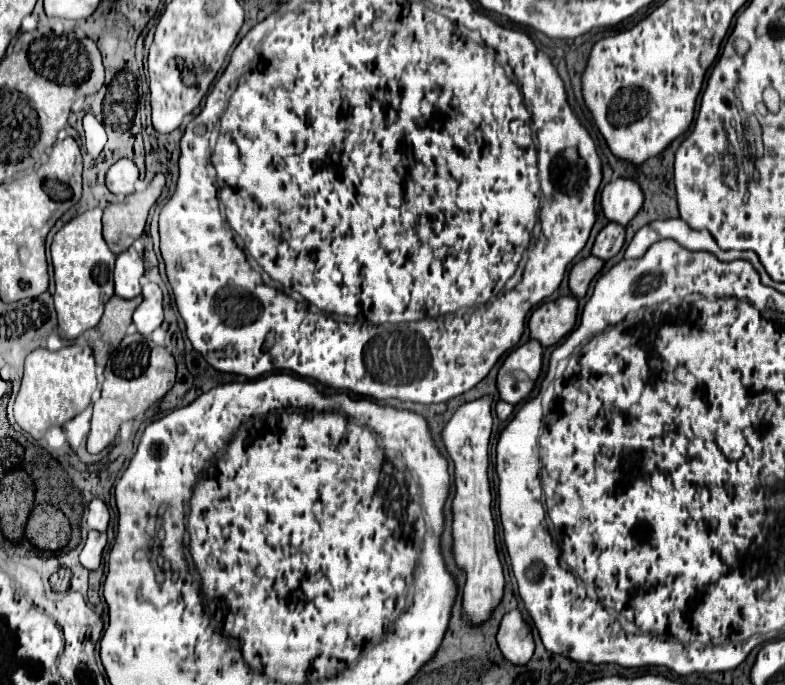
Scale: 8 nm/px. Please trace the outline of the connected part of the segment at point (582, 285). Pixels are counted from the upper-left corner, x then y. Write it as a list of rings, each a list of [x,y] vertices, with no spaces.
[[[586,258],[586,260],[580,260],[578,264],[572,266],[570,274],[568,274],[568,286],[570,286],[570,292],[576,296],[576,298],[584,298],[592,278],[600,272],[600,268],[604,266],[604,262],[600,258]]]

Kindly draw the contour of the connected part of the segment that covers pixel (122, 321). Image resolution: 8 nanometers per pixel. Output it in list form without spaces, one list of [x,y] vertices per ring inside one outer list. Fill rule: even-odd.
[[[112,296],[108,300],[106,308],[104,308],[104,316],[102,316],[100,324],[84,334],[88,344],[90,344],[90,348],[94,350],[98,372],[102,372],[102,368],[108,362],[110,352],[126,336],[126,330],[132,324],[132,312],[140,304],[140,300],[142,300],[142,296],[132,298],[132,300],[126,300],[126,298],[120,298],[120,296]]]

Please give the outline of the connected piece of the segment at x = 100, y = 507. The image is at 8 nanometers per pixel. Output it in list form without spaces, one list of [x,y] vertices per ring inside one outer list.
[[[94,498],[94,500],[90,502],[90,506],[88,506],[88,518],[86,518],[88,528],[90,528],[90,530],[98,530],[98,532],[106,532],[108,520],[110,520],[110,514],[108,514],[106,504],[104,504],[102,500]]]

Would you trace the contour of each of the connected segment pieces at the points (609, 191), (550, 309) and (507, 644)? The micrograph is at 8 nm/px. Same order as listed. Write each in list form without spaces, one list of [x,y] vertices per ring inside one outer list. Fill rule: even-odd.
[[[616,178],[608,182],[600,194],[600,206],[610,222],[626,226],[642,208],[644,194],[634,180]]]
[[[564,296],[540,304],[528,320],[530,338],[542,346],[558,344],[574,328],[576,312],[578,302],[574,296]]]
[[[510,610],[504,614],[496,640],[502,656],[516,666],[524,666],[534,654],[534,640],[530,626],[518,610]]]

